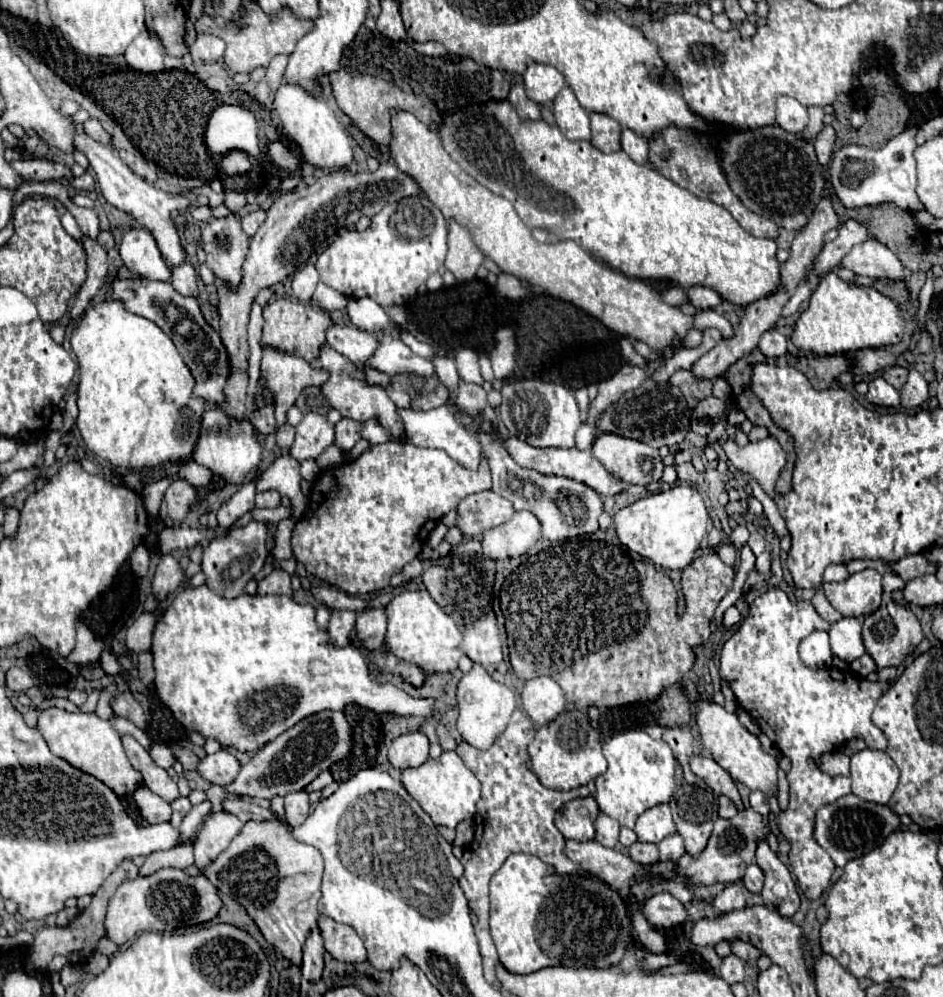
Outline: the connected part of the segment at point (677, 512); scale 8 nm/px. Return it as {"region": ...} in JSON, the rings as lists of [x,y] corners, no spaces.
{"region":[[[676,485],[676,487],[668,487],[660,493],[652,493],[628,507],[622,507],[616,515],[614,515],[614,525],[618,527],[616,535],[620,539],[620,543],[624,547],[628,547],[630,551],[638,553],[640,557],[652,561],[656,567],[660,569],[684,569],[686,565],[692,563],[696,549],[700,547],[700,541],[706,533],[706,525],[708,525],[708,511],[706,505],[702,501],[702,495],[690,487],[690,485]]]}

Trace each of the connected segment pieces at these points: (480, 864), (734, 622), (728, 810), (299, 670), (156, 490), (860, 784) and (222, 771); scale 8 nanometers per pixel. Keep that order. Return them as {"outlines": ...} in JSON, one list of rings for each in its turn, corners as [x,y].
{"outlines":[[[[516,709],[510,717],[510,723],[502,737],[488,749],[480,751],[466,741],[462,741],[456,747],[456,753],[466,763],[466,767],[476,775],[476,779],[482,783],[482,799],[476,805],[476,817],[474,817],[474,839],[464,849],[462,865],[464,875],[460,877],[460,887],[470,903],[472,913],[476,915],[476,935],[480,941],[480,955],[484,957],[484,977],[486,981],[496,979],[496,951],[490,939],[488,929],[488,883],[490,877],[502,867],[508,855],[512,853],[532,853],[538,855],[544,863],[550,863],[558,875],[588,875],[578,863],[566,859],[566,853],[562,851],[566,839],[554,825],[554,815],[562,805],[576,797],[588,797],[588,787],[578,787],[572,791],[556,791],[546,789],[540,785],[536,775],[528,769],[528,745],[534,739],[534,723],[532,719],[522,711]]],[[[736,607],[726,609],[726,613],[724,613],[724,627],[726,627],[726,629],[734,629],[734,627],[738,627],[740,621],[742,621],[742,615],[738,613]]],[[[720,795],[718,805],[720,805],[718,813],[720,813],[720,817],[724,817],[724,819],[730,819],[730,817],[734,817],[734,815],[738,813],[738,809],[736,809],[736,807],[734,807],[734,803],[732,803],[732,799],[730,799],[730,797],[726,797],[726,795]]],[[[206,585],[194,587],[194,589],[184,589],[180,591],[174,601],[164,609],[162,617],[156,623],[154,629],[154,639],[152,639],[152,657],[154,657],[154,671],[156,671],[156,693],[160,697],[160,701],[172,711],[174,719],[180,721],[188,731],[198,731],[204,737],[214,737],[218,743],[226,745],[226,747],[234,747],[242,753],[252,753],[262,749],[266,743],[274,741],[278,735],[282,735],[284,731],[288,731],[290,727],[294,727],[296,723],[300,723],[302,719],[316,715],[318,711],[342,711],[346,705],[356,703],[362,707],[368,707],[376,713],[382,711],[392,711],[396,715],[408,717],[408,715],[416,715],[416,717],[428,717],[432,713],[432,701],[430,699],[412,699],[408,697],[404,691],[396,689],[390,683],[376,683],[370,677],[370,669],[368,663],[362,655],[362,651],[358,647],[346,645],[346,647],[336,647],[334,643],[330,643],[330,637],[326,631],[320,631],[316,625],[316,609],[310,603],[296,603],[292,597],[288,595],[240,595],[236,599],[222,599],[218,595],[214,595]]],[[[177,474],[164,477],[151,485],[146,486],[142,490],[142,498],[146,511],[149,516],[157,517],[161,505],[162,498],[166,489],[172,481],[180,479]]],[[[864,749],[852,755],[852,793],[864,801],[888,803],[898,777],[900,769],[886,751]]],[[[224,749],[206,755],[198,761],[198,773],[202,779],[216,783],[216,785],[228,785],[240,771],[238,761]]]]}

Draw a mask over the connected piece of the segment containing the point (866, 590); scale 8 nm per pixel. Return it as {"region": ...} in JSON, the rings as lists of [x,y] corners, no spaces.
{"region":[[[866,569],[840,583],[824,583],[824,593],[830,605],[844,617],[874,613],[880,607],[882,575],[874,569]]]}

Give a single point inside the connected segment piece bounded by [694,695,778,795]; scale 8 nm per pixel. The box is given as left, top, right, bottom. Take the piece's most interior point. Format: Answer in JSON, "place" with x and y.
{"place":[734,748]}

